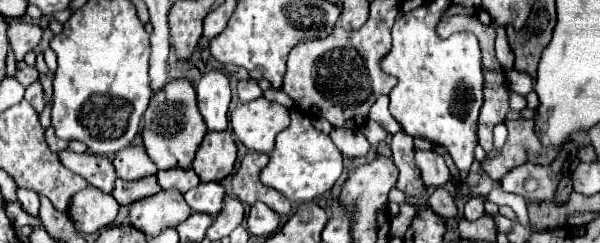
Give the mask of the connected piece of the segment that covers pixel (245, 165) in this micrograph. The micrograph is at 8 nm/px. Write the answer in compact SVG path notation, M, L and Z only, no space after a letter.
M249 151L243 161L241 167L237 169L237 173L233 175L233 195L247 205L253 205L257 201L263 201L265 205L269 205L275 213L279 215L289 215L291 213L291 203L287 201L287 197L283 197L281 193L277 193L271 187L265 187L259 181L259 173L261 169L269 163L269 157L263 153L255 153Z

